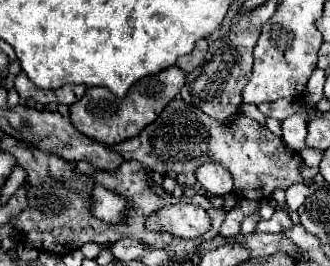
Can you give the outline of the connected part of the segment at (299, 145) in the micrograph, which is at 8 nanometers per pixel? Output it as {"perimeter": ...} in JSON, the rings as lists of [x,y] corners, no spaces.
{"perimeter":[[[302,113],[292,115],[280,123],[282,127],[282,141],[292,147],[294,151],[304,149],[304,139],[306,139],[306,117]]]}

